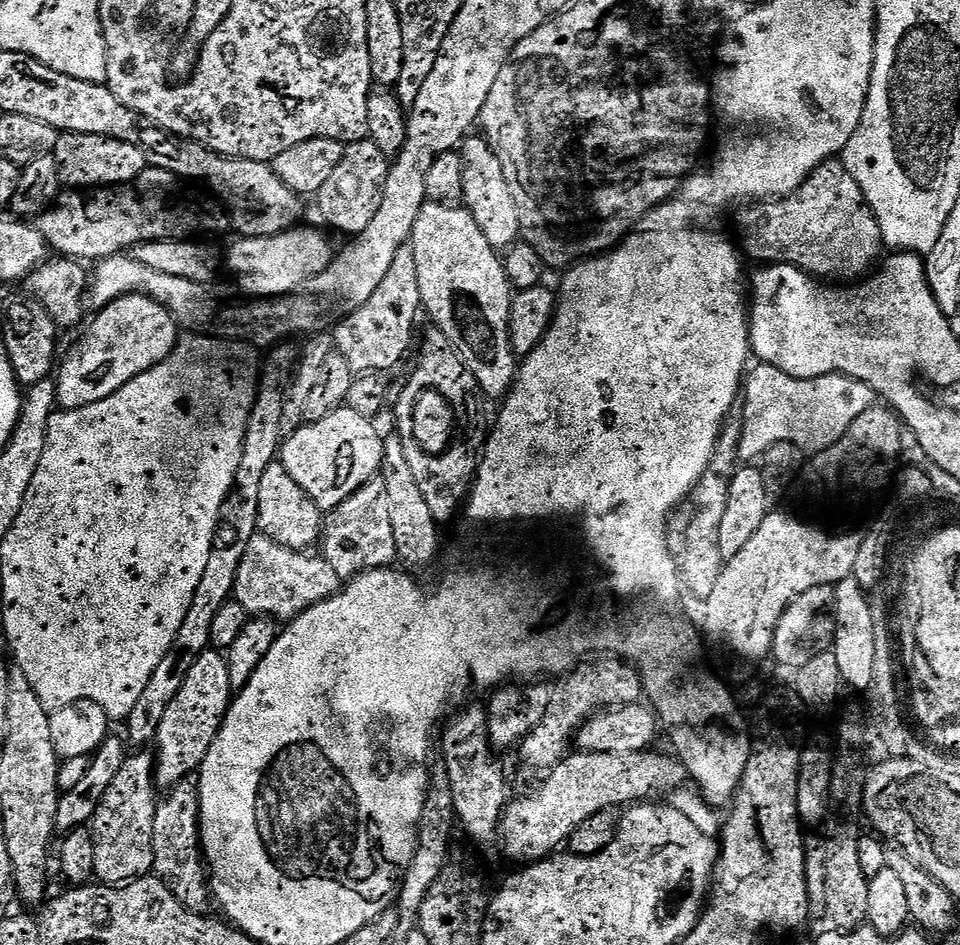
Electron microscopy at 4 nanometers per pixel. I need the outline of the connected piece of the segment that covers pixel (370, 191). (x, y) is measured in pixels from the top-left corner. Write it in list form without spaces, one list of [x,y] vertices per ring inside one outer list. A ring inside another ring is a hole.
[[[367,138],[351,141],[342,154],[342,162],[334,166],[330,178],[314,197],[314,203],[320,207],[320,216],[336,232],[348,232],[354,237],[366,226],[370,226],[374,214],[378,214],[378,206],[382,206],[382,190],[386,186],[386,178],[390,167],[389,157],[384,156],[378,146]]]

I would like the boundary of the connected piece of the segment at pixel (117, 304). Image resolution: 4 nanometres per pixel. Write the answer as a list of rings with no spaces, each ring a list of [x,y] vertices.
[[[123,296],[99,309],[95,315],[92,321],[91,319],[87,321],[89,324],[84,337],[69,350],[65,360],[63,357],[59,361],[54,379],[56,381],[56,402],[61,409],[90,406],[94,402],[102,402],[102,398],[110,398],[110,394],[122,390],[126,382],[138,378],[138,374],[162,363],[177,346],[178,325],[176,321],[161,304],[154,302],[149,296]]]

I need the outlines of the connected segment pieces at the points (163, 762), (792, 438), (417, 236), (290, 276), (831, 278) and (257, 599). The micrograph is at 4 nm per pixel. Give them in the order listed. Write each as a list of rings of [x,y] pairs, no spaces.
[[[215,650],[203,652],[194,662],[194,666],[190,666],[182,682],[182,690],[174,694],[174,702],[166,706],[166,714],[162,714],[162,722],[156,731],[154,780],[161,789],[171,789],[199,769],[233,699],[234,689],[230,686],[227,659],[221,653],[219,656]]]
[[[757,363],[747,373],[742,384],[742,408],[744,404],[744,416],[742,415],[742,427],[740,429],[740,445],[738,457],[744,462],[759,461],[760,455],[774,442],[790,442],[797,444],[808,454],[819,454],[827,450],[829,441],[820,440],[820,404],[856,404],[852,408],[853,417],[866,414],[868,408],[873,407],[874,393],[870,386],[866,386],[861,380],[855,380],[849,376],[819,376],[813,380],[795,380],[790,374],[778,370],[772,364]]]
[[[424,203],[418,214],[418,222],[414,222],[410,243],[423,311],[428,311],[429,318],[436,323],[437,330],[441,332],[437,333],[446,341],[447,347],[460,355],[468,372],[476,379],[477,389],[488,396],[507,396],[518,371],[518,357],[512,349],[508,333],[514,289],[506,278],[504,262],[497,249],[486,242],[482,230],[478,230],[478,222],[474,222],[468,209],[451,203]]]
[[[297,226],[276,236],[246,236],[237,239],[237,244],[228,252],[228,268],[236,284],[252,298],[275,298],[295,292],[310,278],[322,274],[332,261],[334,248],[320,232]]]
[[[840,158],[823,160],[812,175],[802,182],[802,186],[798,186],[798,190],[794,190],[789,196],[776,198],[771,202],[752,202],[740,210],[736,216],[736,228],[740,231],[739,247],[742,252],[744,247],[745,257],[748,255],[750,259],[760,260],[756,262],[763,262],[765,265],[789,264],[828,282],[859,281],[860,259],[868,248],[868,236],[875,237],[878,232],[876,215],[870,202],[866,202],[866,194],[862,194],[862,186],[858,186],[854,174],[846,170],[843,159]]]
[[[257,535],[242,554],[234,593],[235,603],[240,603],[252,618],[271,618],[277,622],[291,622],[307,608],[321,604],[335,596],[342,587],[338,573],[330,567],[323,555],[311,556],[311,551],[296,552],[274,543],[268,536]]]

